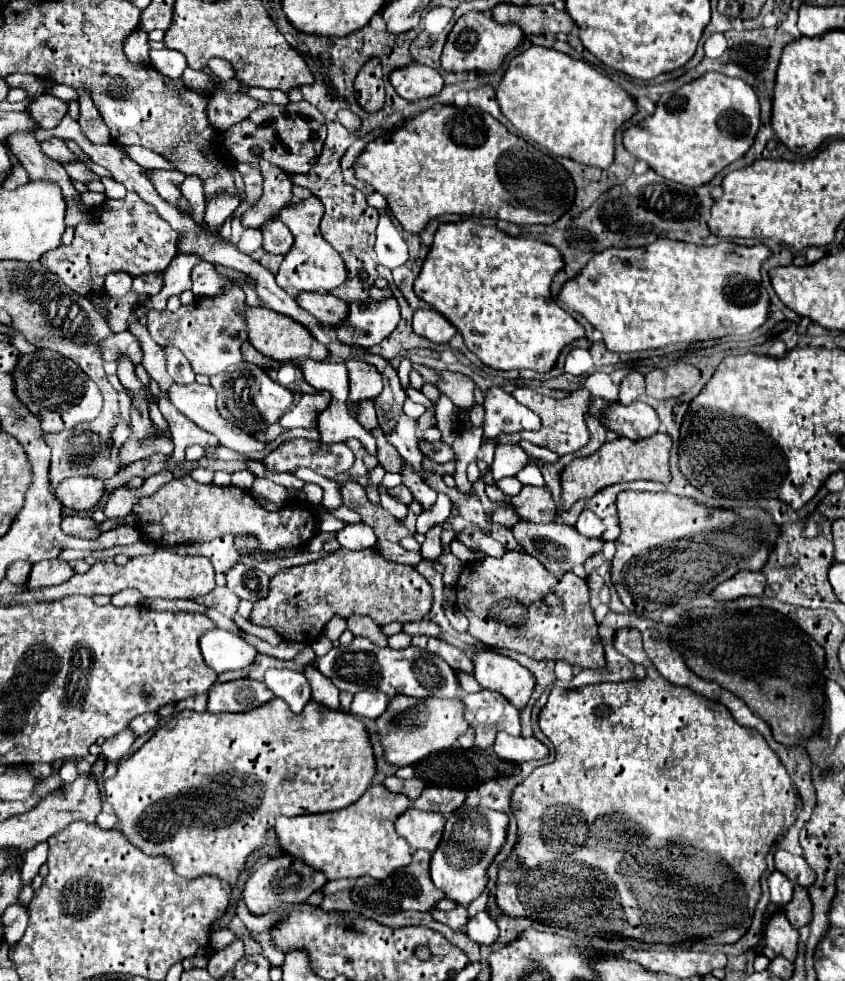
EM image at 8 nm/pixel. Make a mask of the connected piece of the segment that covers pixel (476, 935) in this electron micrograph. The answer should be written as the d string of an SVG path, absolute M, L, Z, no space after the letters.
M477 913L467 923L467 935L481 945L493 945L499 939L499 927L487 913Z

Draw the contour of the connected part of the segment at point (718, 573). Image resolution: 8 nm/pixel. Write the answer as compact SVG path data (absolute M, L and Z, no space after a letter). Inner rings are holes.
M623 491L617 495L619 537L611 561L611 581L621 603L635 613L657 611L711 593L737 571L759 571L779 527L761 509L713 509L671 493Z

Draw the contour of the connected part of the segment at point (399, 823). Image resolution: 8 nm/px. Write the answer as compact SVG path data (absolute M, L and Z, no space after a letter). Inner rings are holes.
M411 807L409 811L397 817L395 831L409 843L413 851L417 849L433 851L441 841L445 819L447 819L445 815L417 811L415 807Z

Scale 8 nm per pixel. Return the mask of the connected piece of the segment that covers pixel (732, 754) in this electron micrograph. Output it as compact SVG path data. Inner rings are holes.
M631 627L619 629L619 631L615 633L615 641L613 641L613 643L615 643L615 647L617 647L619 651L623 651L623 655L627 655L635 665L643 665L645 671L647 671L647 675L645 675L645 679L633 679L633 681L618 683L601 682L595 683L595 685L585 685L585 687L579 687L579 689L561 689L561 687L553 687L553 689L551 689L549 699L547 699L547 705L545 705L545 707L541 709L541 713L539 713L539 727L541 727L541 731L547 735L547 739L555 745L555 761L549 763L549 765L537 767L521 785L515 787L515 791L513 791L513 795L511 795L511 813L513 813L515 819L517 819L517 843L515 843L511 855L499 865L497 893L495 893L497 905L499 905L499 909L501 909L505 915L509 915L509 917L519 917L519 915L521 915L521 917L529 917L529 919L533 919L533 921L545 923L545 925L553 925L553 927L561 927L561 929L571 929L571 931L575 931L575 933L591 935L591 937L603 933L603 935L609 935L609 937L613 937L613 939L623 937L623 939L637 939L637 941L643 941L643 943L673 943L673 945L695 945L695 943L705 943L705 941L711 941L713 945L715 945L715 943L735 943L735 941L739 941L739 939L745 935L745 931L749 929L751 917L753 917L753 911L755 911L755 905L757 905L757 901L759 901L759 897L761 897L761 883L759 883L759 879L761 879L761 875L763 875L763 871L765 871L765 867L767 867L767 865L765 865L765 855L769 853L771 843L773 843L779 835L783 835L783 833L795 823L795 819L797 819L797 815L799 815L799 811L801 811L799 793L797 793L797 789L795 789L795 785L793 785L793 781L791 781L791 777L789 777L785 765L781 763L781 759L777 757L777 753L767 745L767 741L763 739L763 735L761 735L759 731L739 725L739 723L731 717L729 709L727 709L725 705L721 705L719 701L711 701L711 699L707 699L707 697L703 697L703 695L691 691L689 687L671 685L667 679L663 679L663 677L659 675L659 671L653 667L653 663L647 659L645 651L643 651L641 631L639 631L639 629L631 629Z

